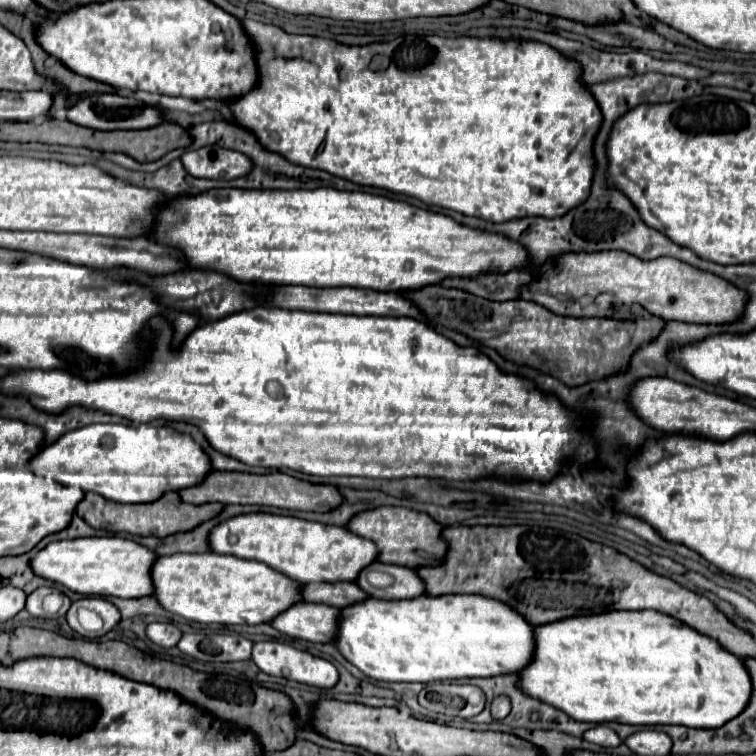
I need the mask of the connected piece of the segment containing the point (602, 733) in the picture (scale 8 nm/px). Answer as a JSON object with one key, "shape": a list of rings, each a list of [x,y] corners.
{"shape":[[[594,727],[594,729],[588,729],[584,735],[582,735],[586,741],[590,743],[596,743],[600,747],[618,747],[622,743],[622,739],[610,729],[610,727]]]}

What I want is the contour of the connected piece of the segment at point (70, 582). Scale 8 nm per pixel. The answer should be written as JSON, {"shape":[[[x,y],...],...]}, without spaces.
{"shape":[[[84,537],[84,539],[66,539],[52,541],[40,553],[30,559],[34,575],[42,579],[64,585],[70,591],[80,595],[100,595],[100,597],[144,597],[152,595],[152,581],[148,567],[156,555],[146,547],[122,539],[122,537]]]}

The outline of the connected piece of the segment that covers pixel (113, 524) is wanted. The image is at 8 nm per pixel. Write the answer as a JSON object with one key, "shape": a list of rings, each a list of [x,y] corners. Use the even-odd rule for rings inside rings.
{"shape":[[[86,493],[84,499],[78,503],[78,515],[94,529],[106,529],[112,533],[130,533],[130,535],[152,535],[152,537],[166,537],[178,531],[188,531],[202,521],[218,515],[224,505],[220,503],[204,503],[204,505],[190,505],[180,501],[176,493],[164,493],[160,499],[152,503],[138,503],[138,505],[122,505],[114,501],[106,501],[96,493]]]}

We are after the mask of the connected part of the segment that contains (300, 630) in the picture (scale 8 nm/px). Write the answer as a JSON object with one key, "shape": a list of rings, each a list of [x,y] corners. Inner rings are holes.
{"shape":[[[294,603],[276,615],[270,623],[280,633],[286,633],[294,639],[306,639],[312,643],[330,643],[336,631],[336,619],[340,609],[318,603]]]}

